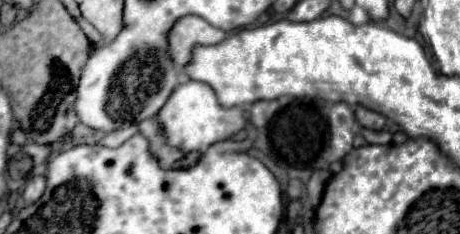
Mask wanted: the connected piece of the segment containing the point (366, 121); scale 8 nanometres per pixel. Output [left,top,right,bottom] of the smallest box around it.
[355,107,385,129]

